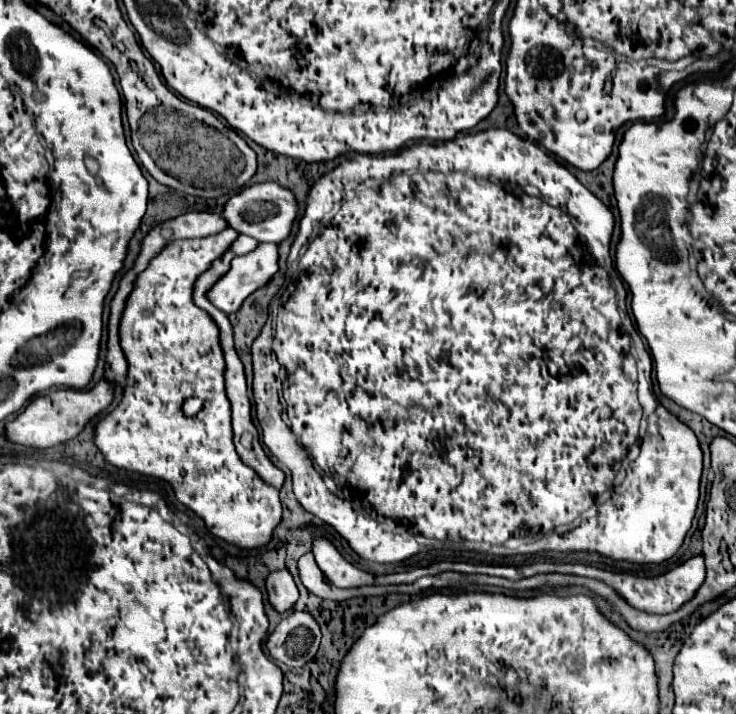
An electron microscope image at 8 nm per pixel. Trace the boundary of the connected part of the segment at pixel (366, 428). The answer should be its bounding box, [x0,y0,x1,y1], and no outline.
[251,128,703,565]

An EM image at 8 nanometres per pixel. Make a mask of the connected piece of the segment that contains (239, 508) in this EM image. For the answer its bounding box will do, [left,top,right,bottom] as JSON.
[93,227,283,549]

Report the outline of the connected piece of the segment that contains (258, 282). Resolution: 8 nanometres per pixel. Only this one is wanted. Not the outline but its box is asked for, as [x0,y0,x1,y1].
[207,243,279,313]

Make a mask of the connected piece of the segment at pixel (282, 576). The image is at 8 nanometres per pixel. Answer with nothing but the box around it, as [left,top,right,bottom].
[265,569,299,613]

